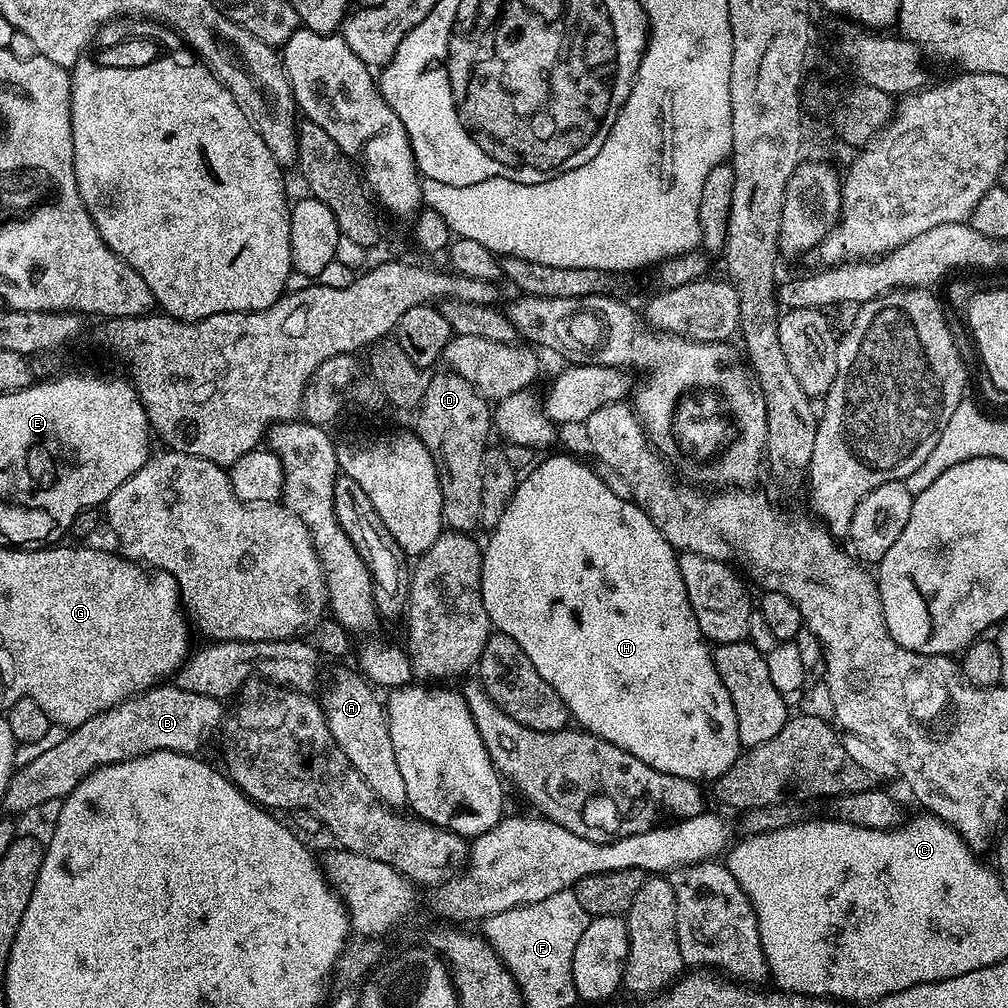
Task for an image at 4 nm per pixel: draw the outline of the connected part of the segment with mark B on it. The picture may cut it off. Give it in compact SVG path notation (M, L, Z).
M164 682L145 692L137 692L129 700L118 702L77 728L65 731L62 742L50 746L50 750L34 758L34 762L19 765L6 786L2 804L8 812L28 812L51 800L63 801L95 768L151 752L199 753L204 739L216 727L221 727L226 716L224 707L221 701L182 690L175 682Z

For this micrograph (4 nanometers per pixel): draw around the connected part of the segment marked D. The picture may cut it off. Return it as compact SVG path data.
M451 370L443 371L425 383L424 397L415 413L414 432L436 463L445 525L453 531L471 533L480 523L482 458L490 446L488 435L494 432L494 412L489 401L476 391L470 381Z

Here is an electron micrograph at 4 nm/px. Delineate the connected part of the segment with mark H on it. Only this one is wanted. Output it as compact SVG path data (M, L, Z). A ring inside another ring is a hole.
M548 456L539 461L527 473L528 476L519 481L514 490L514 494L510 498L510 502L506 506L506 514L502 514L502 518L498 522L498 526L491 529L488 545L485 543L482 548L480 558L480 589L482 590L482 602L486 606L486 614L488 615L489 625L495 631L506 634L510 638L514 638L514 642L518 642L518 646L522 646L522 650L526 654L526 658L530 658L530 662L534 662L534 670L538 670L538 674L542 674L542 678L546 678L550 682L550 686L554 686L554 690L562 698L562 702L566 702L571 719L576 720L581 729L590 732L592 735L602 738L606 742L610 742L614 746L618 746L622 750L626 750L630 754L634 754L634 758L638 758L642 762L646 762L646 766L654 766L654 770L665 772L671 776L678 778L686 778L687 780L695 780L697 782L715 782L719 780L722 774L726 774L726 770L730 770L730 766L734 766L734 762L741 754L740 739L738 738L738 722L734 714L734 706L730 702L730 694L726 694L726 686L722 686L722 678L718 678L718 670L712 661L712 648L709 641L704 639L702 630L698 626L698 618L694 614L694 610L690 606L690 598L686 594L686 582L682 582L682 570L680 569L680 556L677 549L673 548L672 543L662 535L658 530L658 526L654 526L654 522L648 515L641 510L640 505L631 499L623 500L618 498L618 494L614 494L614 490L610 490L610 486L606 486L606 482L596 472L595 467L590 463L583 464L580 460L575 460L572 456Z

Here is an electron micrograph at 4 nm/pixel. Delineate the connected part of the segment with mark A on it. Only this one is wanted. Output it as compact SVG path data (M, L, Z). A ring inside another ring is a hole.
M359 673L342 676L326 692L320 705L324 709L327 725L336 745L347 756L347 760L358 770L371 790L393 810L403 809L408 801L406 774L389 736L387 711L376 698L375 689Z

